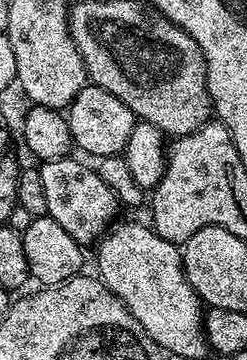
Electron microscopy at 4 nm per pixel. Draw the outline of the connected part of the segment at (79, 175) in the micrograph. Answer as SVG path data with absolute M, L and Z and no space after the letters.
M69 155L45 160L39 164L38 171L43 182L46 214L63 226L78 244L88 247L89 244L95 244L110 229L120 204L112 189L100 180L92 167L86 167L74 158Z

